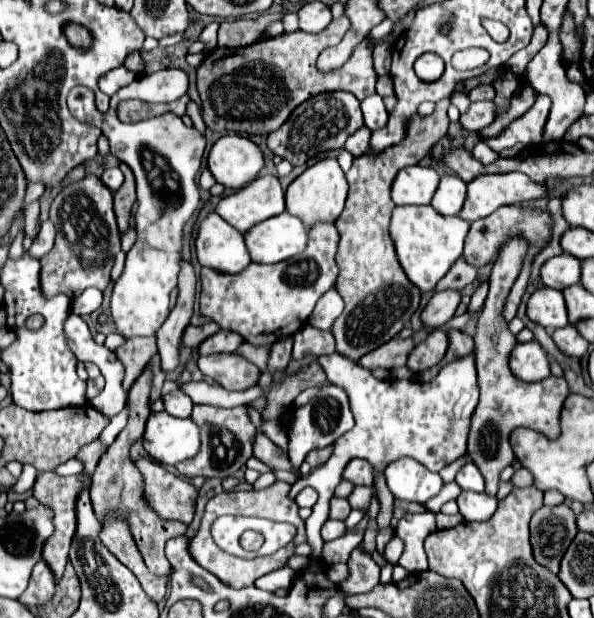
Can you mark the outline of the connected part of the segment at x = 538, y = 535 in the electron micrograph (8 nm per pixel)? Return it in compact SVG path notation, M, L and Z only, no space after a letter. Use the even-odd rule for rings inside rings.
M565 504L541 506L531 518L531 546L539 564L559 572L561 556L577 534L575 514Z

